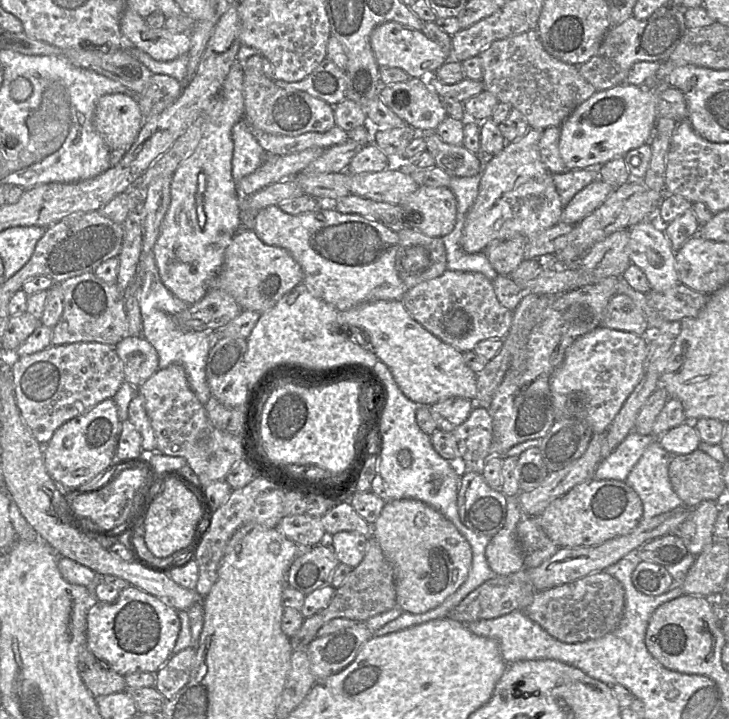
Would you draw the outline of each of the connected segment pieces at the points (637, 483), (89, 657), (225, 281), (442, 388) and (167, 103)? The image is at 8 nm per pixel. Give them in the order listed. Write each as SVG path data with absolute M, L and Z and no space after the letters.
M658 441L650 443L624 481L642 501L642 520L649 520L683 504L669 479L671 456L676 455L670 455Z
M86 635L78 653L80 676L94 697L123 692L127 688L124 676L106 667L99 661L88 646Z
M241 227L225 250L223 265L214 280L213 287L220 288L231 295L242 310L264 313L302 280L303 271L288 251L263 243L253 230Z
M398 300L367 302L338 312L338 329L355 326L365 331L379 361L391 371L397 385L413 402L431 406L451 397L474 400L476 373L465 363L463 352L443 342L418 323Z
M153 73L147 87L133 96L146 121L170 107L180 97L183 88L183 83L177 79Z

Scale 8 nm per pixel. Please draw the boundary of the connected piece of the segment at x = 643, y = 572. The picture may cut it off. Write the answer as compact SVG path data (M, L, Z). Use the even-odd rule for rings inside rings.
M641 561L632 573L632 582L639 592L658 596L669 591L674 579L664 566Z

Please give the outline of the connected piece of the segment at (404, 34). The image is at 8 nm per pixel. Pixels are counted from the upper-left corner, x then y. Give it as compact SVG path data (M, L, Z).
M396 21L377 25L370 34L370 45L380 67L397 67L412 78L428 78L445 62L448 55L420 30L415 30Z

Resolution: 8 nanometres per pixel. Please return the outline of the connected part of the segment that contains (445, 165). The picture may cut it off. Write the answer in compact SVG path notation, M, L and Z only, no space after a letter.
M435 133L424 134L426 151L435 159L435 165L451 177L470 177L482 172L482 159L463 145L443 142Z

